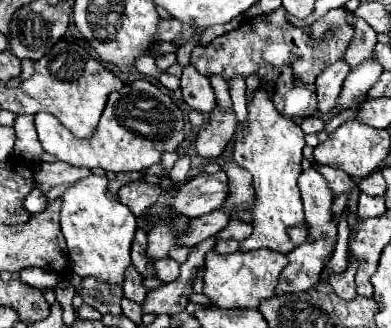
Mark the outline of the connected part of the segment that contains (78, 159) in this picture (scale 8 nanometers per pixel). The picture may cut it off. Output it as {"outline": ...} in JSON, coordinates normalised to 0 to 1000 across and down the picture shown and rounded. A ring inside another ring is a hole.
{"outline":[[[353,241],[322,253],[312,277],[281,284],[235,424],[199,424],[138,351],[123,345],[92,351],[92,399],[113,460],[143,473],[148,491],[179,497],[189,509],[256,509],[271,527],[368,521],[384,503],[409,497],[414,466],[450,460],[460,448],[460,436],[471,430],[471,345],[445,314],[445,302],[399,253]]]}

